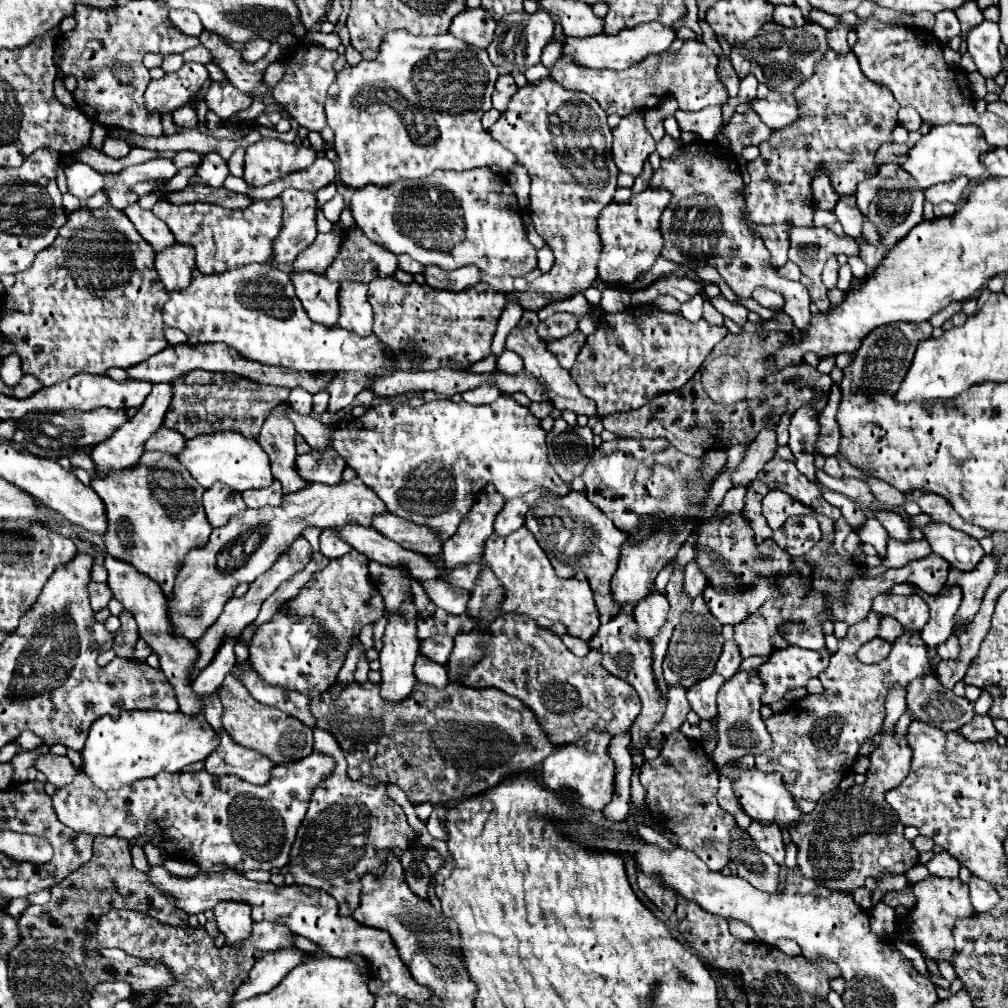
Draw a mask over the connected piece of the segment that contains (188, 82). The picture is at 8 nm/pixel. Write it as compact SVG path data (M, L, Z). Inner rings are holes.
M186 62L180 72L166 74L160 80L150 80L144 102L148 112L174 112L180 106L190 104L192 96L202 88L202 84L208 80L208 72L204 64Z

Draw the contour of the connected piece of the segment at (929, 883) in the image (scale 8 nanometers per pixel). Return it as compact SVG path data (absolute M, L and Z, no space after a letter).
M928 876L924 880L912 884L910 888L916 896L916 904L912 906L912 910L908 912L906 918L896 920L898 936L908 944L912 944L912 940L918 940L916 948L932 960L948 960L950 962L954 956L954 940L952 940L954 922L960 918L974 916L970 896L968 896L968 884L964 884L960 878L952 880L952 878Z

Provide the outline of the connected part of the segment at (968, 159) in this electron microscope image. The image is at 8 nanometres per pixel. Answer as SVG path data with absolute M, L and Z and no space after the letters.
M960 124L934 126L926 136L922 136L914 144L914 148L910 148L904 164L900 164L900 166L916 180L916 186L922 190L926 190L934 184L940 184L940 182L952 182L962 174L968 176L968 180L972 184L978 184L986 176L986 170L978 158L982 152L988 152L988 150L992 150L992 146L986 144L984 134L974 124L968 124L968 126L960 126Z

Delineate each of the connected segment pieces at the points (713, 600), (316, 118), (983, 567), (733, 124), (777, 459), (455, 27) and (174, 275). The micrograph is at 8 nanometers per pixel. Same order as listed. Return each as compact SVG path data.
M758 580L758 584L746 592L740 594L726 594L726 592L716 592L710 586L704 590L704 602L708 604L708 610L712 616L720 620L720 624L738 624L742 622L748 614L756 612L760 604L764 604L768 598L780 596L774 580Z
M296 44L288 50L288 68L284 78L276 84L276 90L272 90L276 102L282 102L284 110L298 120L300 126L320 132L326 126L326 116L324 116L324 100L328 96L330 84L336 80L336 70L334 70L334 60L338 58L338 52L326 50L324 46L304 46Z
M984 554L980 564L970 572L950 568L948 579L937 595L944 595L952 584L957 583L962 588L962 604L956 612L956 624L970 622L974 618L990 580L996 576L996 570L998 570L998 556L994 554Z
M744 112L744 114L732 114L730 122L722 128L724 138L730 142L730 150L740 156L744 146L750 144L762 144L764 140L768 140L768 136L772 136L772 128L768 128L758 116L756 112Z
M780 446L780 448L776 450L776 456L764 466L764 470L758 472L758 478L752 480L752 484L750 484L750 488L748 488L748 494L746 494L746 504L744 504L744 510L742 510L742 514L746 516L746 520L756 520L756 516L762 516L762 512L760 512L760 502L762 502L762 498L764 498L764 492L768 492L768 490L784 490L786 494L790 494L790 496L796 498L798 502L810 506L815 512L824 514L824 516L828 516L828 518L832 518L832 520L838 520L838 518L840 518L840 510L834 508L834 506L830 506L830 504L822 498L820 488L818 488L814 482L810 482L804 474L798 472L796 462L794 462L794 454L792 454L792 450L790 450L788 446Z
M482 8L464 10L450 24L450 34L464 40L466 44L472 44L474 48L488 48L488 44L492 44L494 30L496 22L492 14Z
M174 244L156 256L156 270L160 274L166 292L174 292L176 288L186 288L190 284L192 272L196 270L196 252L188 244Z

